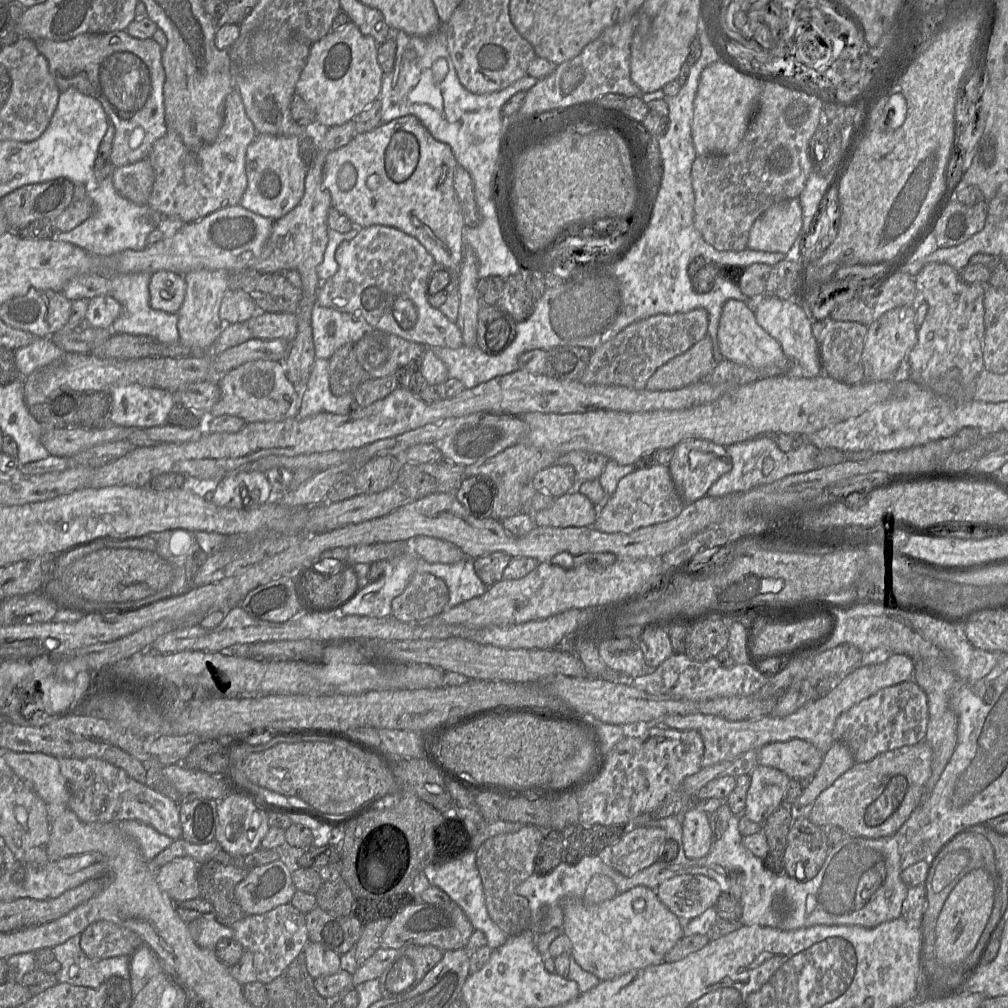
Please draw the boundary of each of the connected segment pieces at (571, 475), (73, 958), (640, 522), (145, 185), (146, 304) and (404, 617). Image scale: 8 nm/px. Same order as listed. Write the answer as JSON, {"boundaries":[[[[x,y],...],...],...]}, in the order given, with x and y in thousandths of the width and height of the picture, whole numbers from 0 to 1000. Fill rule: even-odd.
{"boundaries":[[[[549,460],[535,467],[527,479],[532,487],[553,494],[570,485],[570,466],[565,461]]],[[[79,928],[54,939],[53,943],[61,957],[55,967],[59,975],[96,981],[110,968],[129,971],[129,948],[89,951],[80,941]]],[[[651,459],[643,464],[631,465],[618,473],[602,499],[592,506],[588,523],[593,527],[625,529],[632,525],[671,514],[680,499],[673,488],[662,462]]],[[[147,158],[113,166],[110,177],[121,195],[137,203],[146,203],[154,180],[154,170]]],[[[128,271],[102,273],[106,274],[110,281],[109,294],[120,303],[120,311],[110,324],[113,331],[148,333],[162,340],[175,340],[179,338],[176,324],[176,311],[155,308],[149,303],[149,272]]],[[[412,568],[402,585],[389,595],[388,610],[400,617],[414,617],[438,608],[443,603],[442,578],[426,568]]]]}

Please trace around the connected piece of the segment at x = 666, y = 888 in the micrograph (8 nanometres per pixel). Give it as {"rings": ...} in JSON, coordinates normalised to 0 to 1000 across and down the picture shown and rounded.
{"rings":[[[694,867],[670,869],[657,875],[650,884],[655,894],[676,914],[690,911],[703,900],[708,900],[716,887],[714,879],[709,873]]]}

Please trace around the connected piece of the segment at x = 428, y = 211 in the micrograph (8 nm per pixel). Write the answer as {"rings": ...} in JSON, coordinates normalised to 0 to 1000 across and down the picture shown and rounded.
{"rings":[[[404,114],[385,122],[380,122],[369,130],[353,133],[344,144],[326,151],[320,165],[320,183],[327,191],[329,204],[338,212],[344,214],[353,226],[363,226],[370,223],[393,226],[414,237],[430,254],[433,261],[439,262],[447,267],[455,267],[459,257],[462,223],[449,184],[450,172],[453,165],[454,162],[447,146],[431,138],[414,116]]]}

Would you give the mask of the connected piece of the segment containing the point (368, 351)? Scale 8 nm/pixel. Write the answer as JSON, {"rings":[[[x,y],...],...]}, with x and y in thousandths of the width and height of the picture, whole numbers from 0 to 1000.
{"rings":[[[375,327],[360,333],[350,344],[354,358],[369,376],[390,371],[419,354],[425,345]]]}

